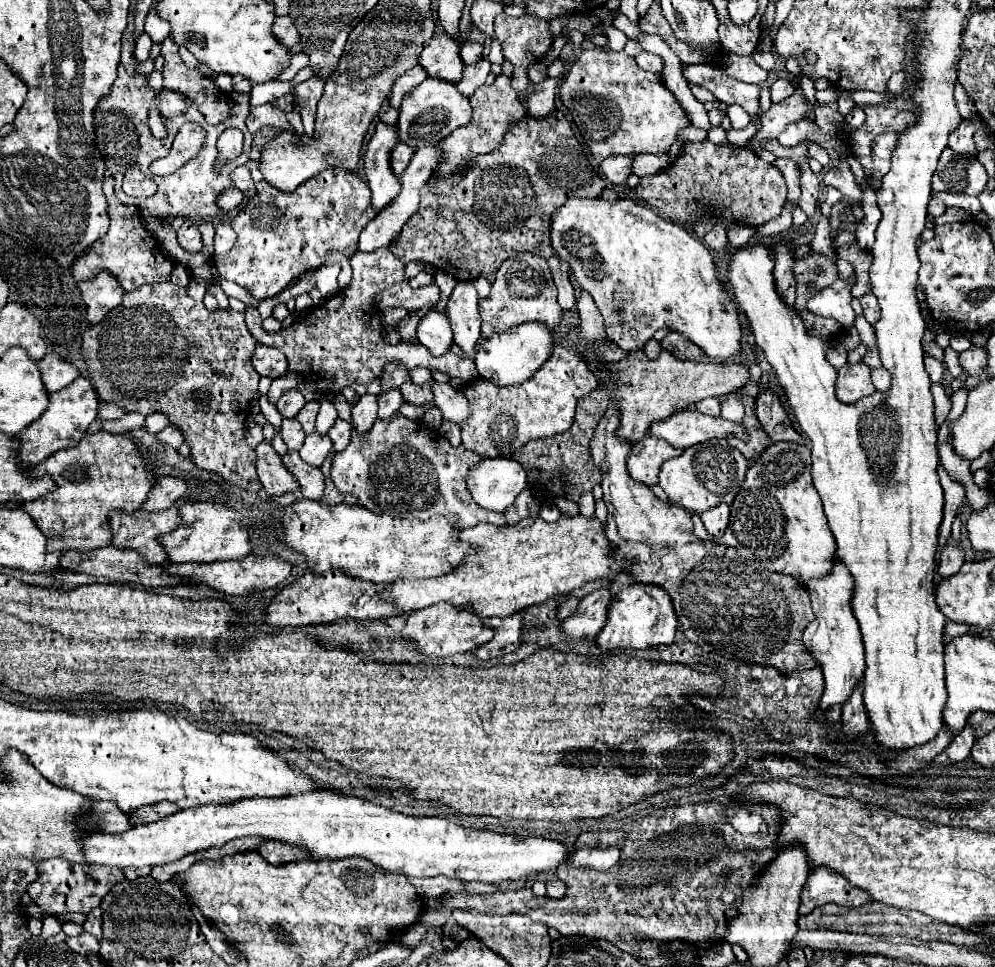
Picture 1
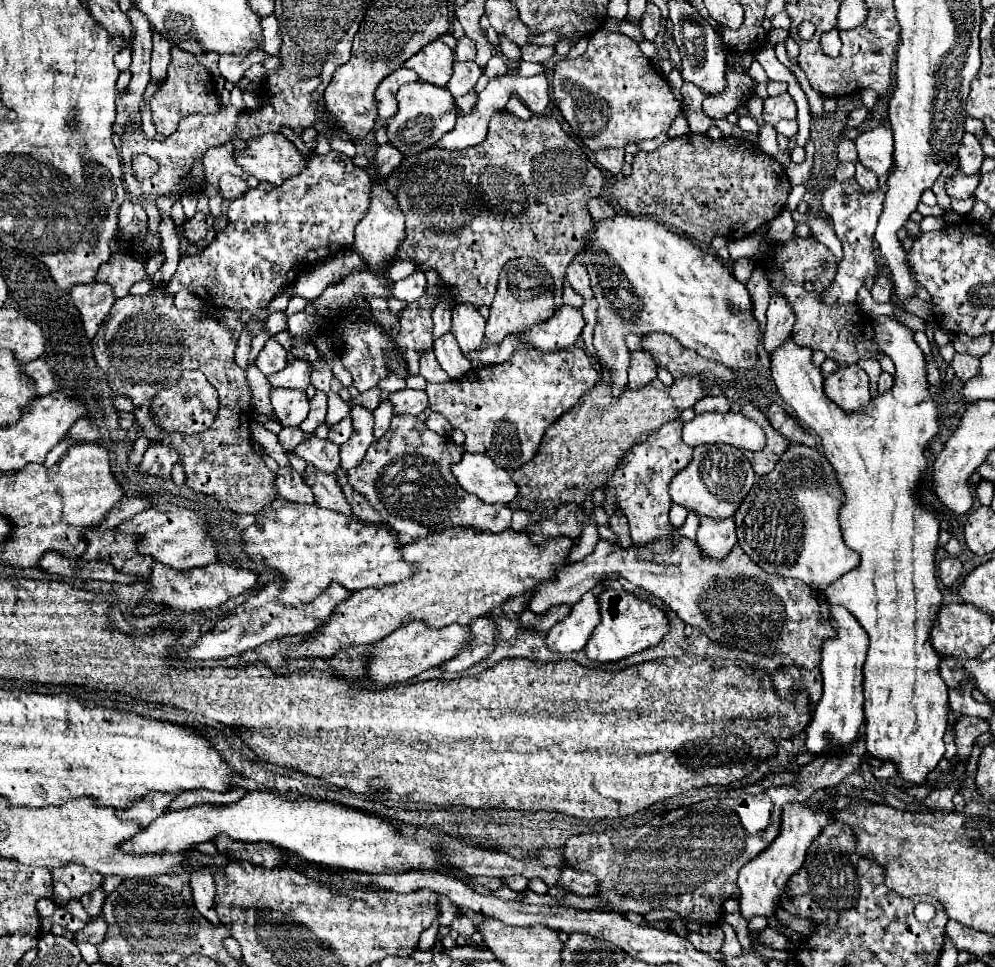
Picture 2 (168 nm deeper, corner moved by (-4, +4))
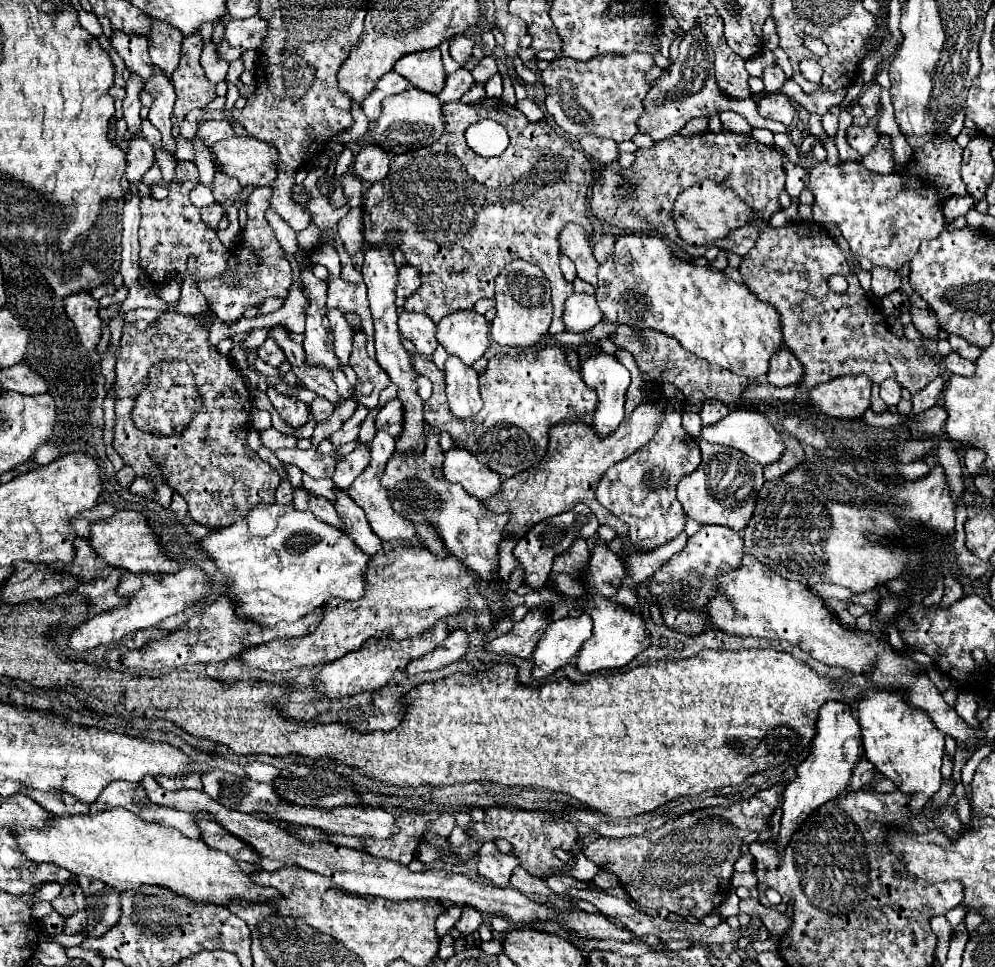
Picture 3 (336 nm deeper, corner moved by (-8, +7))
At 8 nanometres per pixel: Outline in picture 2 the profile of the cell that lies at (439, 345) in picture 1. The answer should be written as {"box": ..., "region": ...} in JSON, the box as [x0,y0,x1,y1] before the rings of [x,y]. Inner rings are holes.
{"box":[433,332,471,380],"region":[[[447,332],[441,338],[437,338],[433,352],[435,352],[435,358],[441,364],[441,368],[451,376],[451,380],[459,380],[471,370],[471,362],[459,350],[459,344],[457,344],[453,332]]]}

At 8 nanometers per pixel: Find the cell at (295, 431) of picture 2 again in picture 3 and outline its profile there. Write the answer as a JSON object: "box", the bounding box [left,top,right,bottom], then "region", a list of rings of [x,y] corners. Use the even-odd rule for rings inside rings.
{"box":[261,427,297,451],"region":[[[269,427],[269,429],[261,431],[261,445],[271,451],[277,451],[277,449],[285,449],[285,447],[295,447],[297,439],[293,435],[287,435],[287,433],[281,433],[281,431]]]}

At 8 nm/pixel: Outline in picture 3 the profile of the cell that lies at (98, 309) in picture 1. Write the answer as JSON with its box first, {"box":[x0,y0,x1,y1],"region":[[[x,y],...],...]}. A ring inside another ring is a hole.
{"box":[63,293,101,351],"region":[[[75,293],[63,299],[65,313],[73,321],[79,341],[93,351],[101,339],[101,319],[97,315],[99,303],[89,293]]]}

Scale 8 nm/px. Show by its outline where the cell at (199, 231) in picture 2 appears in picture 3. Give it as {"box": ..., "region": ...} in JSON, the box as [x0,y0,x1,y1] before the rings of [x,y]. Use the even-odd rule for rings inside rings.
{"box":[201,201,225,229],"region":[[[215,201],[213,205],[203,207],[203,209],[201,209],[201,215],[203,215],[203,221],[215,229],[215,227],[217,227],[217,223],[223,219],[225,209],[221,207],[221,203],[217,203],[217,201]]]}

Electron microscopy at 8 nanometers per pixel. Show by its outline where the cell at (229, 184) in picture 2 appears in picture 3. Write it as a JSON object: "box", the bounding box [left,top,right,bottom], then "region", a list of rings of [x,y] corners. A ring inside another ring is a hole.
{"box":[211,171,241,203],"region":[[[219,171],[215,173],[213,183],[211,183],[211,191],[213,191],[213,195],[215,195],[215,199],[219,203],[225,203],[225,201],[233,199],[239,193],[239,189],[241,189],[239,181],[233,181],[233,177],[227,177],[227,175],[219,173]]]}

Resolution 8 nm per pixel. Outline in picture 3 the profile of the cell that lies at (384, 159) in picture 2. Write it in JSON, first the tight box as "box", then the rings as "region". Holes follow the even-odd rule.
{"box":[353,145,389,183],"region":[[[367,145],[363,147],[355,161],[353,161],[353,175],[363,179],[363,181],[369,181],[369,183],[375,183],[375,181],[381,181],[385,179],[387,171],[389,171],[389,157],[387,153],[383,153],[383,149],[379,149],[377,145]]]}

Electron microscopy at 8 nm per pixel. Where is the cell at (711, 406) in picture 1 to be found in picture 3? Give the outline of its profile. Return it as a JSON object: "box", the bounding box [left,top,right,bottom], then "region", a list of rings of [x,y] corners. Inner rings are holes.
{"box":[701,401,729,425],"region":[[[705,401],[705,405],[703,405],[703,409],[701,409],[701,421],[703,421],[703,425],[715,425],[715,423],[719,423],[725,415],[729,413],[729,407],[727,405],[723,405],[723,403],[719,403],[719,401]]]}

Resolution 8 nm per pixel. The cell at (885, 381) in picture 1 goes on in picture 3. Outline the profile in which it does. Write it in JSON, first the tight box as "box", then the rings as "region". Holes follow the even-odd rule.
{"box":[881,381,901,407],"region":[[[883,381],[883,385],[881,385],[881,399],[885,401],[887,407],[897,405],[901,401],[899,385],[895,385],[895,381]]]}

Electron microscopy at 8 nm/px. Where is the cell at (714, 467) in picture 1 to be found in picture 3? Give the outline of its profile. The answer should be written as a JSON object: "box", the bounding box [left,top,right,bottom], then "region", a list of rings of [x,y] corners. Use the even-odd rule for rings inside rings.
{"box":[677,439,763,531],"region":[[[697,439],[703,461],[691,477],[685,477],[677,485],[677,499],[683,505],[687,517],[699,521],[701,525],[723,525],[731,527],[735,531],[743,531],[753,515],[757,493],[763,487],[763,465],[757,461],[751,461],[745,453],[739,453],[737,449],[723,447],[723,445],[711,445],[705,439]]]}

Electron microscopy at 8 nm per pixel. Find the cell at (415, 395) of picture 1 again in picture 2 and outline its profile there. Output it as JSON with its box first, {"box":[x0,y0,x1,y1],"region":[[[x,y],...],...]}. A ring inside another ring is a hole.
{"box":[389,388,429,416],"region":[[[411,388],[389,394],[389,402],[393,404],[397,414],[413,414],[413,416],[419,416],[429,406],[427,392],[425,390],[411,390]]]}

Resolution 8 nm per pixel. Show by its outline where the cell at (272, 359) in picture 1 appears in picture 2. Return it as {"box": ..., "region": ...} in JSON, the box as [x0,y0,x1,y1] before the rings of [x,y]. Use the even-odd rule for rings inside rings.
{"box":[257,338,287,376],"region":[[[269,338],[265,342],[265,346],[263,346],[263,350],[257,356],[257,366],[259,366],[259,370],[265,376],[283,370],[287,366],[287,352],[285,352],[285,348],[279,342],[275,342],[273,338]]]}

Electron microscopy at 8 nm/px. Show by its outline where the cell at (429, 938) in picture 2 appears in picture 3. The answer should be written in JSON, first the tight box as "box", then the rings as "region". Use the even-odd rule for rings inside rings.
{"box":[437,905,461,937],"region":[[[451,905],[445,913],[441,913],[441,915],[439,915],[439,921],[437,921],[439,937],[447,935],[447,933],[455,927],[455,923],[459,921],[459,917],[461,917],[461,907],[455,907],[455,905]]]}

